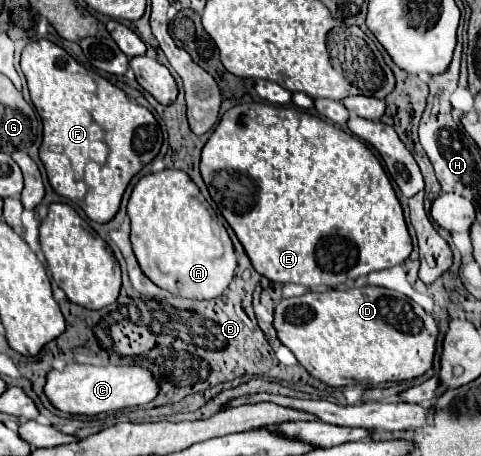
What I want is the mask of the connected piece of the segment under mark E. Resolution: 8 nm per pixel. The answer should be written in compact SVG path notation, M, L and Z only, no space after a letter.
M242 103L242 105L234 105L232 109L228 109L222 115L222 119L218 121L218 125L214 127L212 135L208 137L208 141L202 149L200 173L210 191L210 197L214 199L220 213L224 215L228 225L234 229L238 241L242 243L252 267L262 277L266 277L274 283L300 283L304 287L320 287L320 285L336 287L346 281L356 281L358 277L364 277L372 271L400 265L402 261L408 259L408 255L412 251L412 241L410 241L410 235L406 229L402 207L396 199L396 193L392 189L388 175L384 173L384 169L382 169L380 161L374 157L374 153L360 139L352 137L350 133L346 133L338 127L332 127L330 123L326 123L320 117L304 113L298 107L278 107L278 105L270 105L270 103Z

